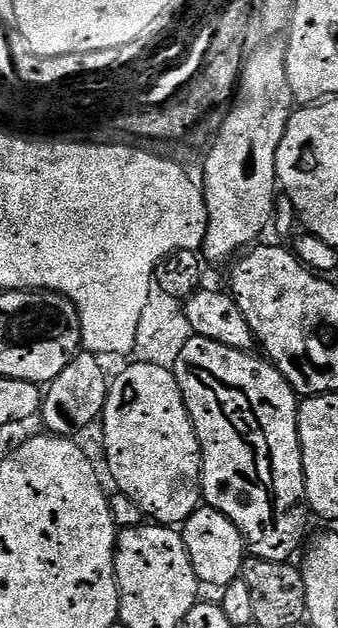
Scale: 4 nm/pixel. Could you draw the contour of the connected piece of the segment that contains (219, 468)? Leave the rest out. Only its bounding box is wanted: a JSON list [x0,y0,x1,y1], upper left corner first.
[173,335,309,562]

